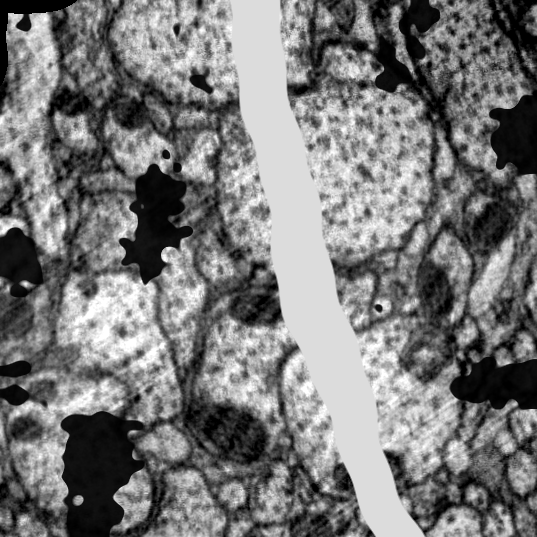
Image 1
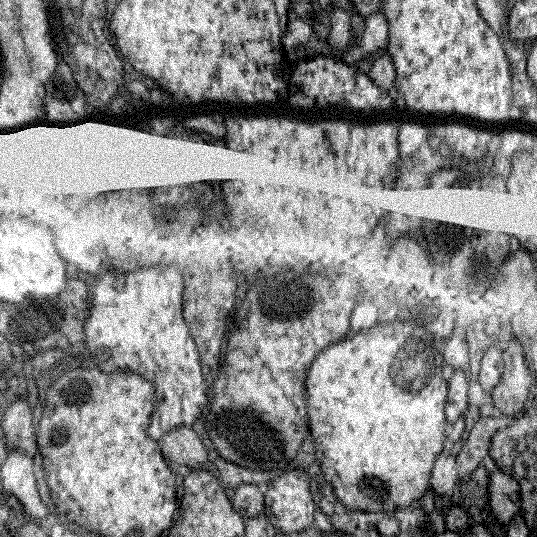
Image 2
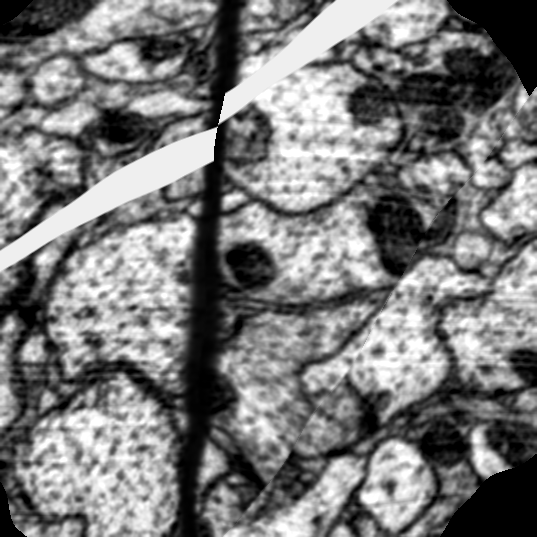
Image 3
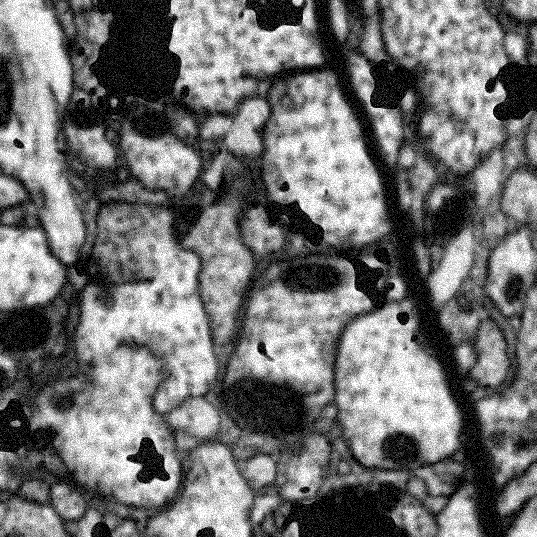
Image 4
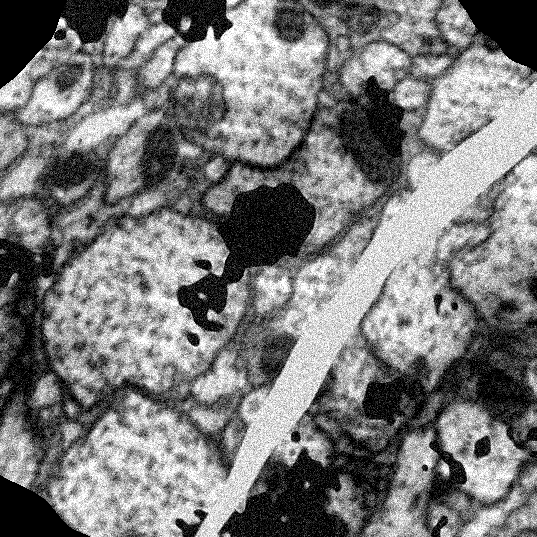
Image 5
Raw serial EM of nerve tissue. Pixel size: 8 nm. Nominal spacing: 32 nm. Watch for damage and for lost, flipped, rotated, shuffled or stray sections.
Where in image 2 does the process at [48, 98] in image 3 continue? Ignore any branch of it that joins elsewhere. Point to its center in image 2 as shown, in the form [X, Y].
[528, 181]

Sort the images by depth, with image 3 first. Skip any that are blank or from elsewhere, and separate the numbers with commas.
3, 5, 4, 1, 2

